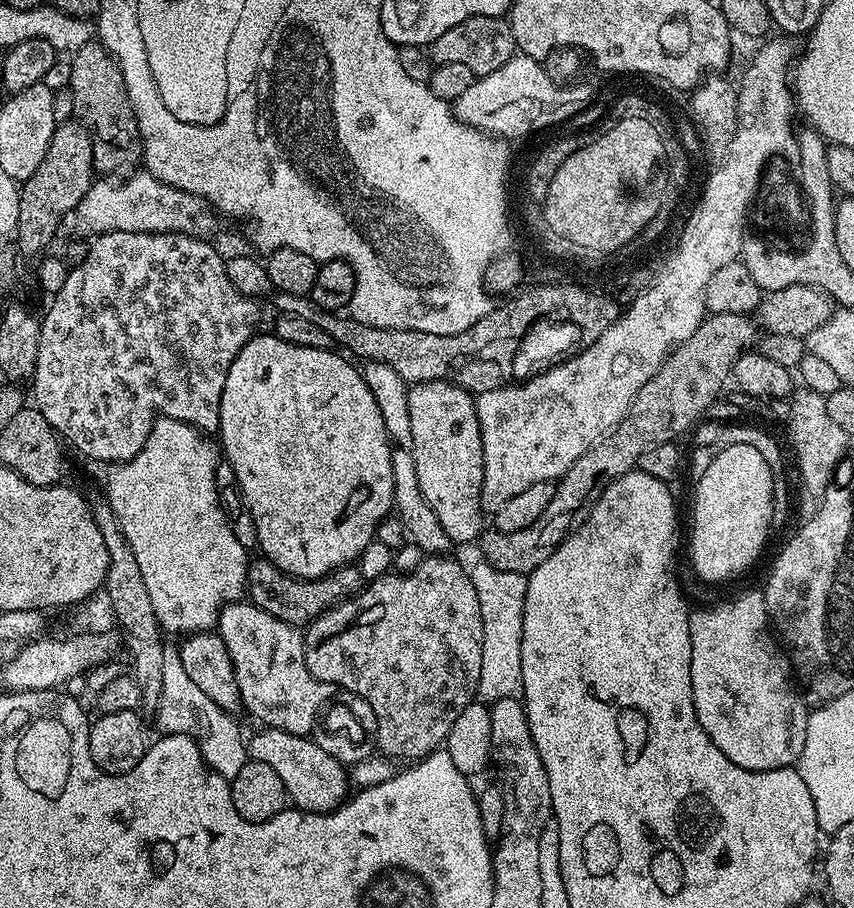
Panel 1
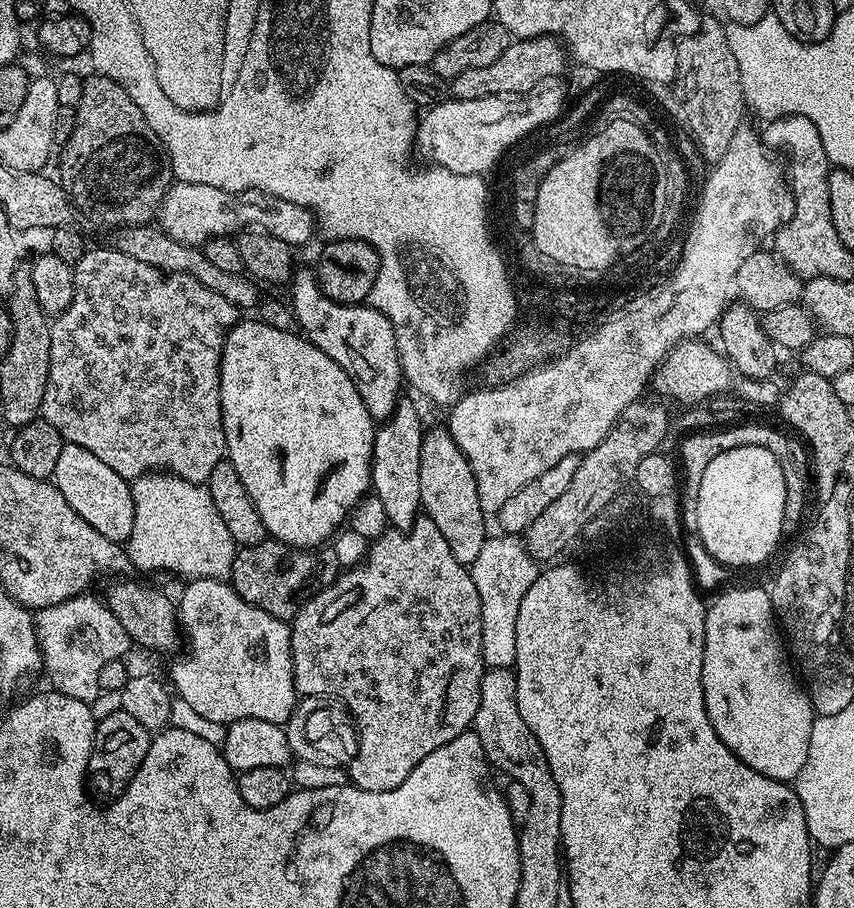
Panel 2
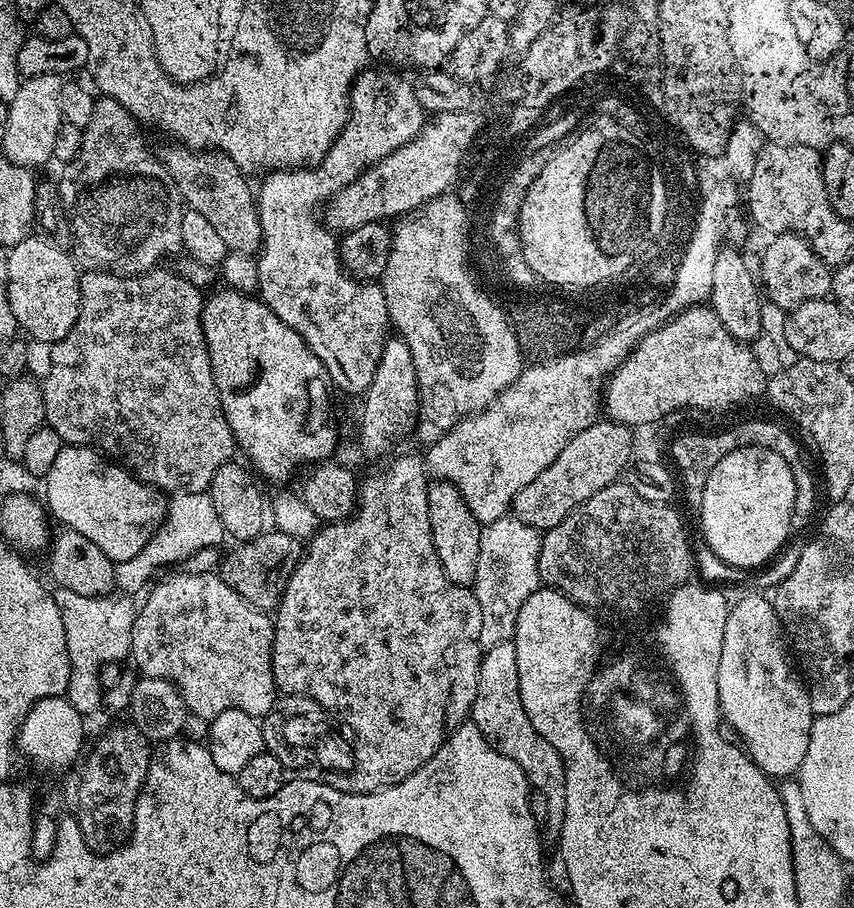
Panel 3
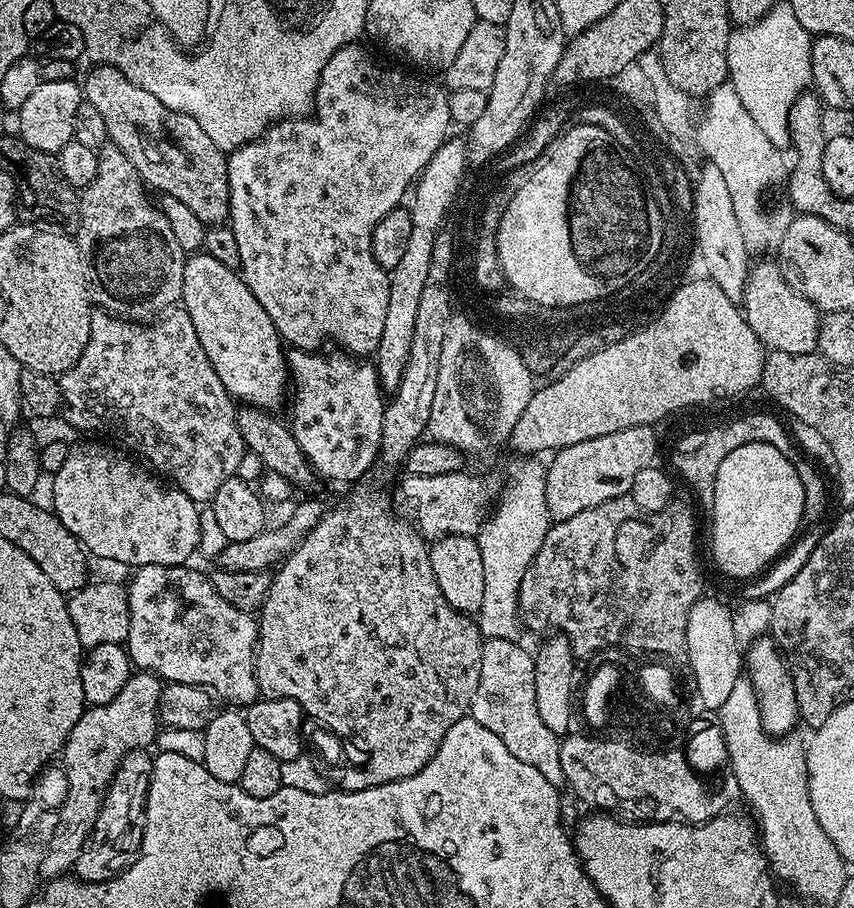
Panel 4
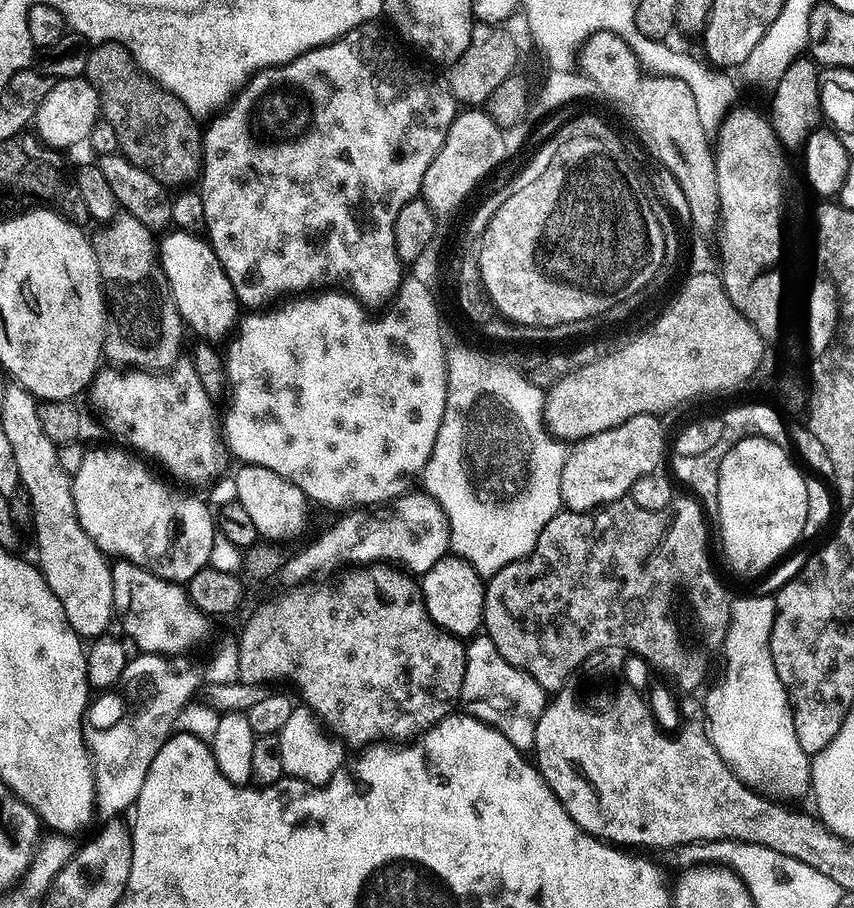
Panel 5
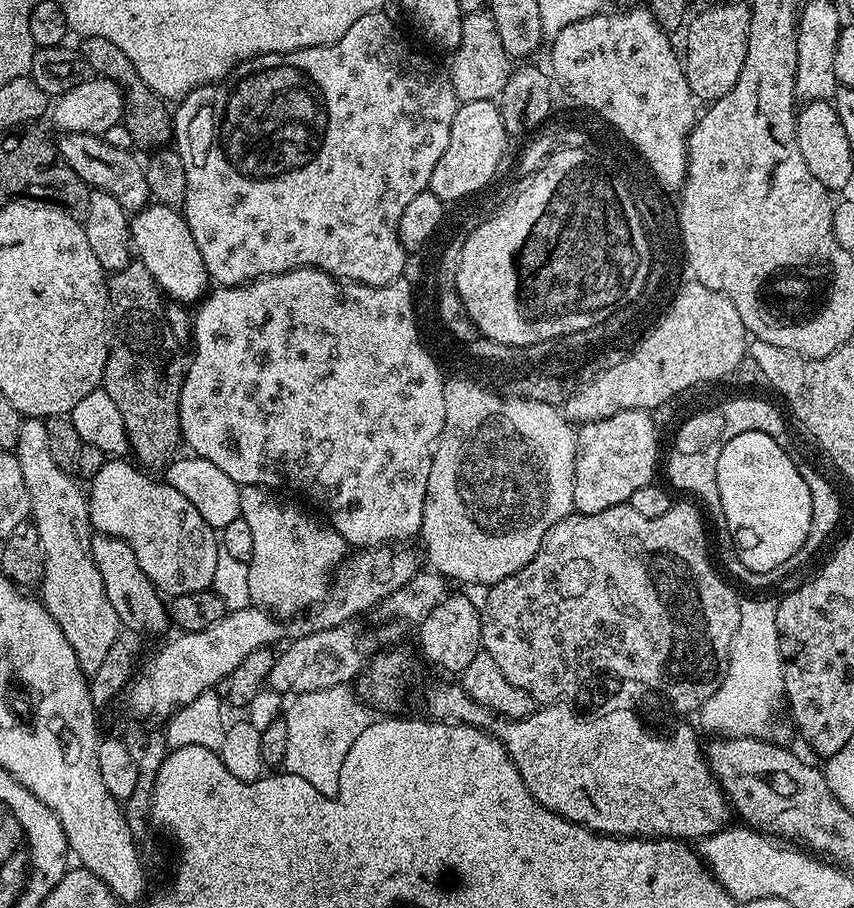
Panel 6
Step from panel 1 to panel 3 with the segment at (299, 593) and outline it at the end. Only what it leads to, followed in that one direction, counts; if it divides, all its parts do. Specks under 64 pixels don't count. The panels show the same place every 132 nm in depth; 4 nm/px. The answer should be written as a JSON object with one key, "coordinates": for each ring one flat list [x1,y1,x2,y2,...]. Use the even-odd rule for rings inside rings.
{"coordinates":[[269,530,258,538,245,540,235,545,236,552,223,557,219,564,218,575,246,602,261,610,275,610,280,605,288,579,300,564,302,544,290,534]]}

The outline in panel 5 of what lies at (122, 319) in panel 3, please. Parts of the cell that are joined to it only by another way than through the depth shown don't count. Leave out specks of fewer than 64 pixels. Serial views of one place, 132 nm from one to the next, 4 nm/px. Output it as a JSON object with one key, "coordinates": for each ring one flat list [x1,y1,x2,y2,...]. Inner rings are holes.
{"coordinates":[[181,358,171,368,161,372,134,367,127,370,120,366,101,367,87,389,87,396,93,410,100,415,101,422,108,427,110,435,125,440,120,442,135,450,141,457,147,458,153,465,161,464,173,476,173,481,181,480,176,482,196,489,218,479,227,470,230,453,224,442,218,412,216,416,217,405,206,394,191,359]]}

